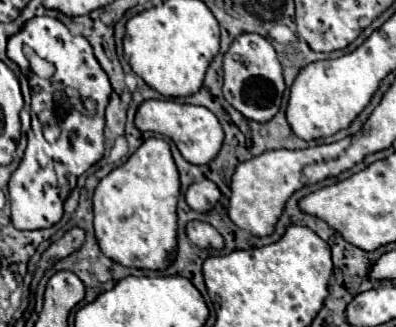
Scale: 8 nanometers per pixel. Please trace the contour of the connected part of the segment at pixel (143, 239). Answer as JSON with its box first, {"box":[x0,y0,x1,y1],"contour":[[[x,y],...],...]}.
{"box":[93,138,179,270],"contour":[[[147,138],[125,164],[111,170],[103,180],[99,180],[93,192],[93,224],[101,252],[121,266],[133,266],[141,270],[165,270],[173,262],[177,252],[177,200],[179,174],[169,144],[163,138]]]}

